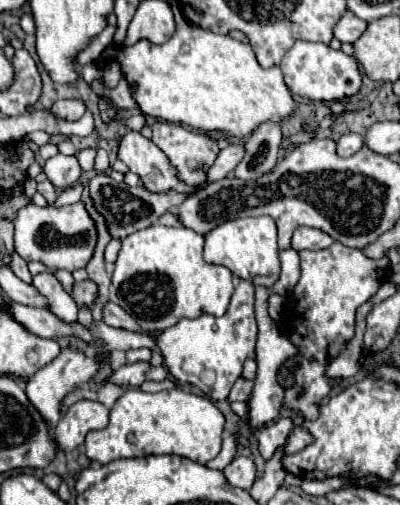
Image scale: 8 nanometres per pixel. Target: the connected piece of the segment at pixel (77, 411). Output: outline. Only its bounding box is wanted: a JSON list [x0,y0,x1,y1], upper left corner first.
[55,400,109,450]

